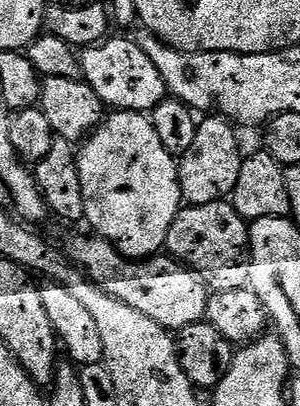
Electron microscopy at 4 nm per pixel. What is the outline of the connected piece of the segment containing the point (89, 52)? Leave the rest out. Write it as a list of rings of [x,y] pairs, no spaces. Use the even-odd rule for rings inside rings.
[[[106,37],[104,42],[84,47],[80,51],[83,81],[94,90],[106,107],[114,111],[151,112],[167,97],[165,81],[159,74],[159,68],[155,68],[151,56],[143,52],[140,41],[113,37]]]

